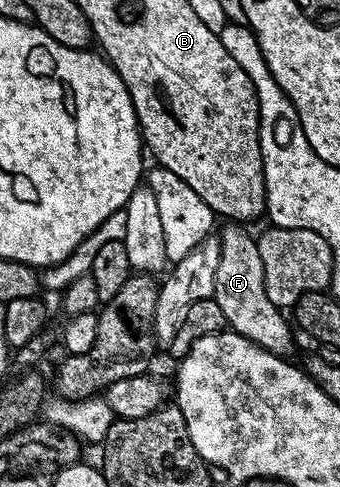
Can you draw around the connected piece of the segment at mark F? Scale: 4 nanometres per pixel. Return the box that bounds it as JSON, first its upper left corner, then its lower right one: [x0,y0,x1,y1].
[213,223,293,356]

